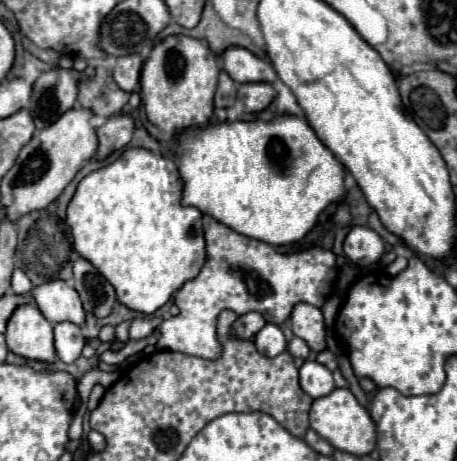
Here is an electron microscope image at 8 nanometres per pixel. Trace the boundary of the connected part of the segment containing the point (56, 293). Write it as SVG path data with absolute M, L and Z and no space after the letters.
M48 281L46 285L32 287L32 297L48 321L70 321L76 325L84 323L86 315L80 297L76 289L66 281Z

